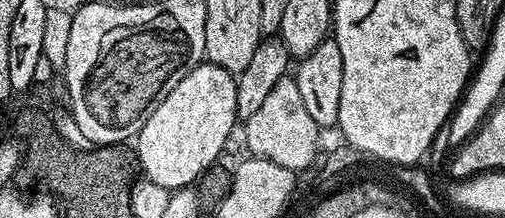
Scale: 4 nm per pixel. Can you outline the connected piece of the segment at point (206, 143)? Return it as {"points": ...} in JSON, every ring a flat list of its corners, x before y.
{"points":[[209,61,199,63,164,101,148,117,144,129,136,136,136,154,141,174,145,178,151,179,156,185,162,185,169,189,189,188,193,179,198,179,218,157,223,154,225,142,232,135,234,123,238,119,236,109,236,89,238,80,235,72,224,69,220,65]]}

